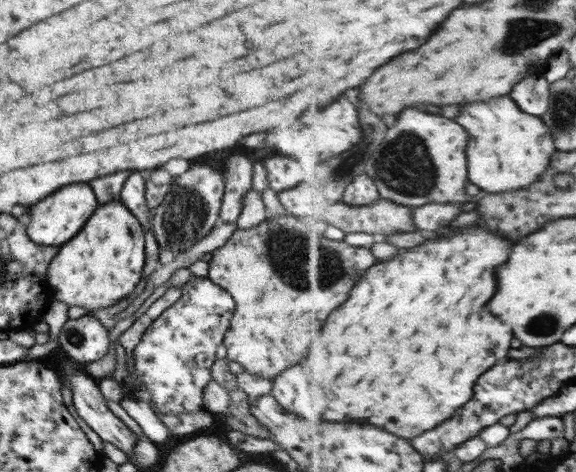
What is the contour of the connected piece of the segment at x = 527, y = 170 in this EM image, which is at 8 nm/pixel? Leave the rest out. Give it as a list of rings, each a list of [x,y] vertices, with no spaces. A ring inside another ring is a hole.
[[[502,96],[486,104],[468,104],[461,108],[458,122],[470,131],[470,178],[480,189],[492,194],[531,188],[540,182],[558,154],[553,129],[543,117],[524,112],[512,96]],[[544,172],[544,174],[542,174]]]

